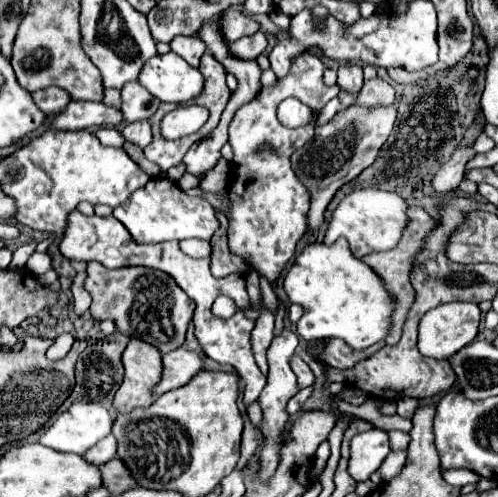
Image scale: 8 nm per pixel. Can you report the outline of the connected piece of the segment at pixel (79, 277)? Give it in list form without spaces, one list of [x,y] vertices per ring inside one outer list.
[[[76,273],[74,279],[72,279],[72,285],[70,285],[76,315],[84,315],[88,311],[88,307],[90,307],[90,301],[92,301],[88,291],[84,289],[84,279],[86,279],[86,273]]]

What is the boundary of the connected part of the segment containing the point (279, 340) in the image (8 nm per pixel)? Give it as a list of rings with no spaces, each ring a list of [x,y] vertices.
[[[284,327],[282,333],[278,337],[274,337],[270,349],[268,349],[268,363],[270,363],[270,373],[268,373],[268,383],[264,387],[264,391],[260,393],[260,405],[262,405],[262,411],[264,411],[264,419],[262,419],[262,435],[266,439],[266,443],[262,445],[260,449],[260,475],[264,479],[268,479],[274,471],[276,471],[276,461],[278,461],[278,449],[280,449],[280,443],[282,443],[282,431],[286,429],[286,423],[288,423],[288,413],[286,413],[286,403],[290,397],[294,397],[300,389],[296,385],[296,375],[290,367],[290,357],[294,355],[294,349],[298,345],[298,335]]]

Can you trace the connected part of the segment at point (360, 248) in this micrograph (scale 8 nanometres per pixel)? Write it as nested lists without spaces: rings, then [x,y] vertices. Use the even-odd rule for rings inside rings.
[[[356,189],[348,193],[332,213],[324,243],[332,245],[338,237],[344,237],[352,255],[358,259],[374,251],[388,251],[400,241],[400,235],[408,223],[408,207],[410,205],[398,193],[382,189]]]

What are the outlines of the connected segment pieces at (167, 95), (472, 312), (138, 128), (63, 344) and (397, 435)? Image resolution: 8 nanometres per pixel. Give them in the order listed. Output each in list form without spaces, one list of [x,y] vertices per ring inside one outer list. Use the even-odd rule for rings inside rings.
[[[154,55],[142,69],[138,81],[160,101],[186,103],[200,95],[204,75],[188,65],[180,55]]]
[[[464,301],[442,303],[422,317],[418,325],[418,349],[432,359],[450,359],[478,335],[480,319],[482,315],[476,303],[464,303]]]
[[[148,119],[136,121],[136,123],[128,123],[124,129],[120,129],[120,133],[124,135],[126,141],[130,141],[130,143],[142,147],[142,149],[152,141],[152,131],[150,131]]]
[[[62,333],[62,335],[58,335],[56,341],[54,341],[54,345],[48,349],[48,357],[54,359],[54,361],[56,361],[56,359],[62,359],[62,357],[70,351],[72,343],[74,343],[74,337],[72,337],[70,333]]]
[[[390,431],[388,437],[390,437],[390,449],[392,451],[408,449],[408,443],[410,443],[410,435],[408,433],[404,433],[404,431]]]

